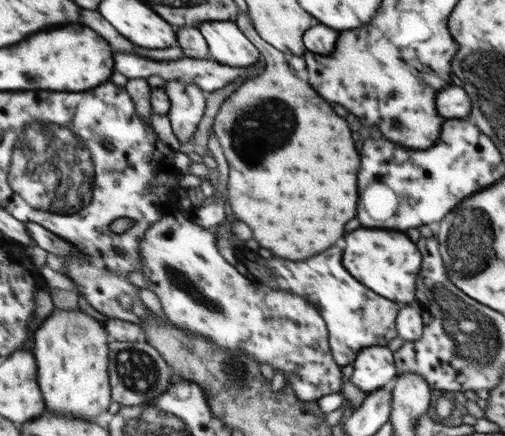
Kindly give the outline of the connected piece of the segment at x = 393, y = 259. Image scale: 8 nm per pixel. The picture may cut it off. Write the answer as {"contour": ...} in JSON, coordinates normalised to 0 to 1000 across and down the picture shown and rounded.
{"contour":[[[707,523],[691,532],[683,550],[687,564],[679,573],[679,610],[695,624],[695,633],[703,633],[715,651],[750,679],[782,688],[796,702],[822,700],[822,647],[834,615],[834,583],[802,537],[774,528]]]}

